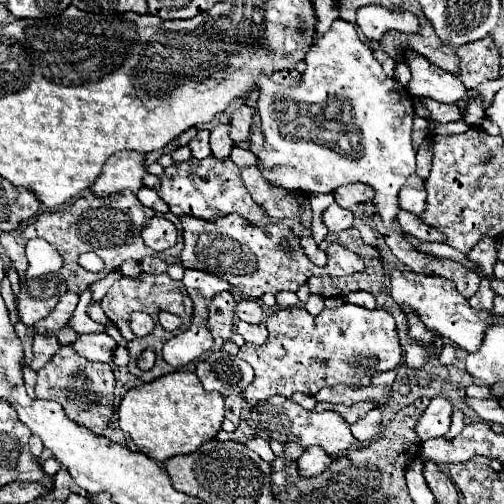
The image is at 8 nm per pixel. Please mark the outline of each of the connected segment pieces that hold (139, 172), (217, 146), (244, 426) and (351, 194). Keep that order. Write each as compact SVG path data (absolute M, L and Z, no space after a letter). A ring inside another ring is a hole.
M121 150L105 162L103 172L95 180L91 190L97 196L117 194L117 192L123 192L123 190L137 192L143 186L145 174L147 174L145 154L133 152L133 150Z
M229 122L227 124L217 124L211 130L211 150L213 150L215 158L227 158L231 154L233 140L229 138L229 130L231 130Z
M245 420L239 422L236 430L231 434L231 440L243 440L244 438L255 438L257 430L253 426L249 426Z
M361 182L339 186L333 194L335 194L335 202L343 208L351 208L355 204L361 204L361 202L367 202L367 200L375 198L375 190L371 186L361 184Z

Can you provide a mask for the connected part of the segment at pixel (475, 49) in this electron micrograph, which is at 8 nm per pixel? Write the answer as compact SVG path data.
M491 36L459 46L455 49L455 53L460 61L457 76L469 88L475 88L487 80L493 80L501 72L501 66L499 66L501 54L495 48L495 42Z

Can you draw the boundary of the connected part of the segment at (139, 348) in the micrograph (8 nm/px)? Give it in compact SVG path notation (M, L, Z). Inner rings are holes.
M141 272L137 278L127 278L127 276L123 276L121 280L117 280L117 282L113 284L113 288L107 290L105 298L103 298L99 304L103 306L103 310L105 310L105 314L109 316L109 320L121 330L123 338L127 340L127 348L129 348L129 352L131 352L131 362L129 362L127 368L129 368L131 374L139 376L139 378L145 380L145 382L151 382L151 380L155 380L155 378L159 378L159 376L169 374L169 372L175 370L173 366L169 366L169 364L163 362L161 348L163 348L163 344L165 344L169 338L173 338L173 336L185 332L185 330L189 328L189 324L191 324L193 302L191 302L191 298L187 296L187 290L185 290L183 282L175 282L175 280L171 280L167 274L145 274L145 272ZM161 310L167 310L167 312L171 312L171 314L175 314L175 316L181 318L181 326L179 326L175 332L167 332L167 330L159 324L157 314L159 314ZM133 312L147 312L147 314L155 320L155 330L153 330L151 334L147 334L145 338L135 336L135 334L131 332L131 328L129 328L129 316L131 316ZM149 346L155 348L157 360L155 360L155 366L145 372L145 370L137 368L137 360L139 360L141 352L143 352L145 348L149 348Z

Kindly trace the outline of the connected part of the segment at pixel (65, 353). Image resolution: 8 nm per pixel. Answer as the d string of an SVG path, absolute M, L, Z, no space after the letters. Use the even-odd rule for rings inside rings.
M71 344L61 346L59 352L37 372L35 396L43 400L57 400L69 418L77 420L81 426L87 426L95 434L103 434L109 426L111 416L115 414L115 376L109 364L103 362L89 362L87 358L79 356Z

